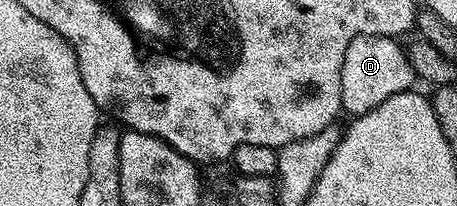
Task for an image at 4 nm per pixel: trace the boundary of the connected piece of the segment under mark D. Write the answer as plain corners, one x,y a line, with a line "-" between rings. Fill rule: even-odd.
358,36
345,50
341,70
342,111
352,117
363,116
373,106
381,106
393,94
410,92
416,87
417,77
409,66
404,45
394,36

